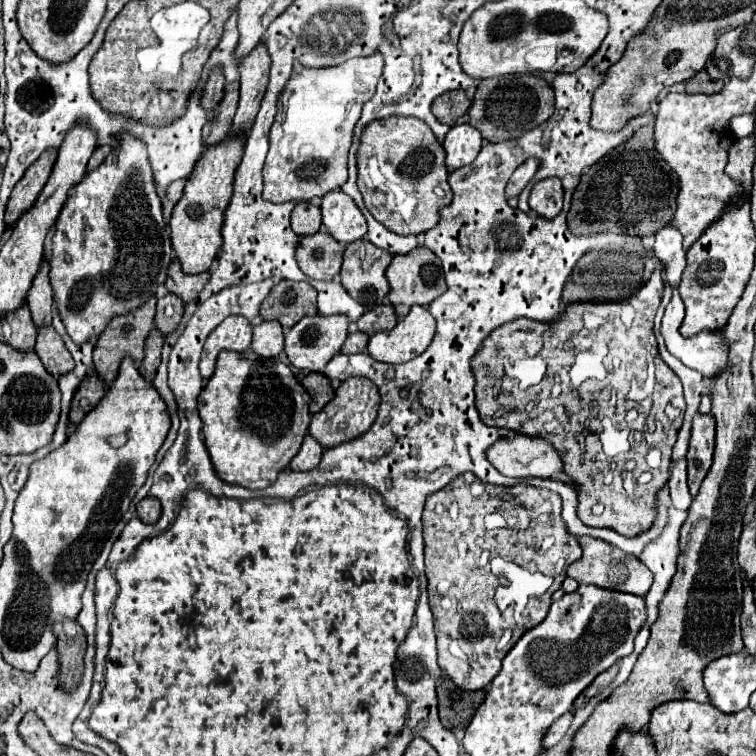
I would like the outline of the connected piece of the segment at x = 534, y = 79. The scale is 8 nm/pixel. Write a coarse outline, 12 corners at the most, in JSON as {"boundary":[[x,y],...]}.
{"boundary":[[540,75],[480,81],[470,125],[518,139],[554,113]]}

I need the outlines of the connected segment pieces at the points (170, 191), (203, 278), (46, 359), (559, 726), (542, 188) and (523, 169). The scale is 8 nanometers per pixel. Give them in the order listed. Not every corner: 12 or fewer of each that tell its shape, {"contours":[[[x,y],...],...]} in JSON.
{"contours":[[[186,179],[170,183],[166,199],[176,203],[182,195]],[[180,261],[168,267],[166,289],[184,303],[196,299],[208,273],[186,275]],[[52,325],[40,327],[36,353],[50,375],[72,369],[72,355]],[[564,713],[544,733],[544,749],[556,745],[572,723]],[[538,181],[528,203],[540,217],[562,211],[562,181]],[[538,159],[524,161],[506,185],[506,199],[518,197],[538,169]]]}

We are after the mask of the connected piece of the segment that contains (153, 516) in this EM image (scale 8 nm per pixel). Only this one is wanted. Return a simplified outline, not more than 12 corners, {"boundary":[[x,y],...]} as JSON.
{"boundary":[[146,497],[136,505],[144,523],[156,523],[162,507],[156,497]]}

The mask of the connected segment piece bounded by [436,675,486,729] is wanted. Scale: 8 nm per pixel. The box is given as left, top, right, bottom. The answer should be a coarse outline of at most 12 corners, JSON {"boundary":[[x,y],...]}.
{"boundary":[[446,675],[436,683],[440,721],[468,727],[484,689],[464,691]]}

